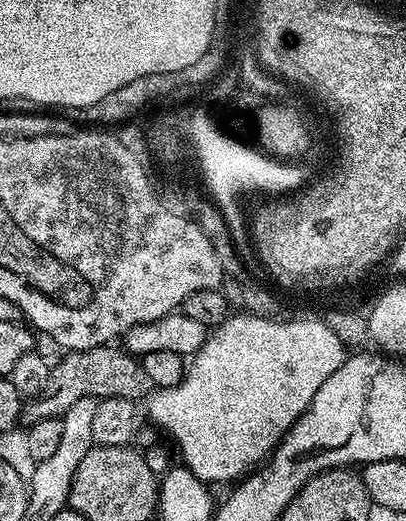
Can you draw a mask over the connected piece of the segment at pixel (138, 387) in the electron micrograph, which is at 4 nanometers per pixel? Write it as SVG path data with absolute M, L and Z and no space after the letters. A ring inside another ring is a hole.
M114 344L98 345L92 349L76 349L63 355L59 362L54 362L51 365L51 374L47 380L47 385L43 388L41 395L33 397L24 406L23 417L29 423L40 421L46 417L62 418L63 413L69 411L69 407L73 407L73 403L77 403L77 399L85 399L86 397L94 397L96 399L120 397L121 399L129 399L139 403L150 397L152 392L151 380L149 375L145 375L145 367L140 358L124 351L122 348L116 347Z

